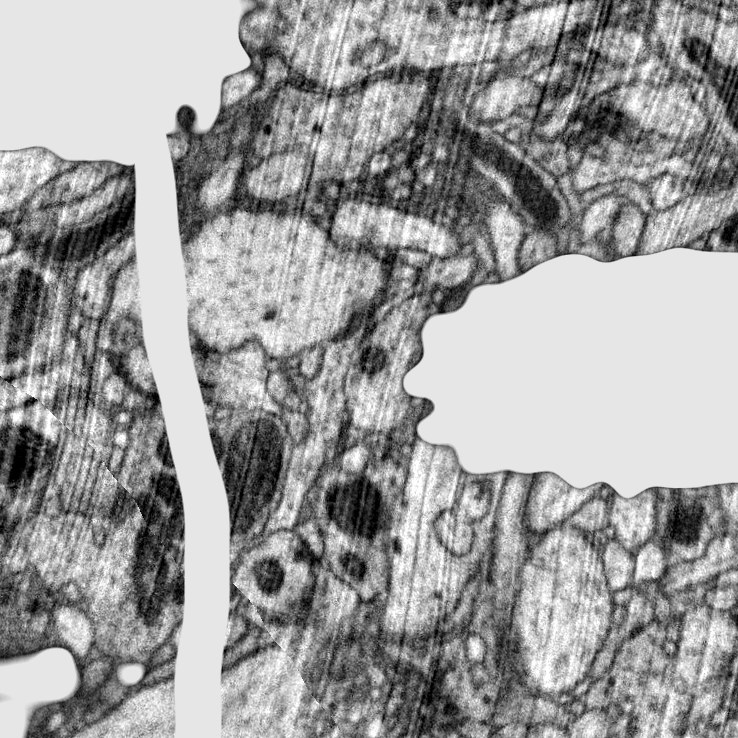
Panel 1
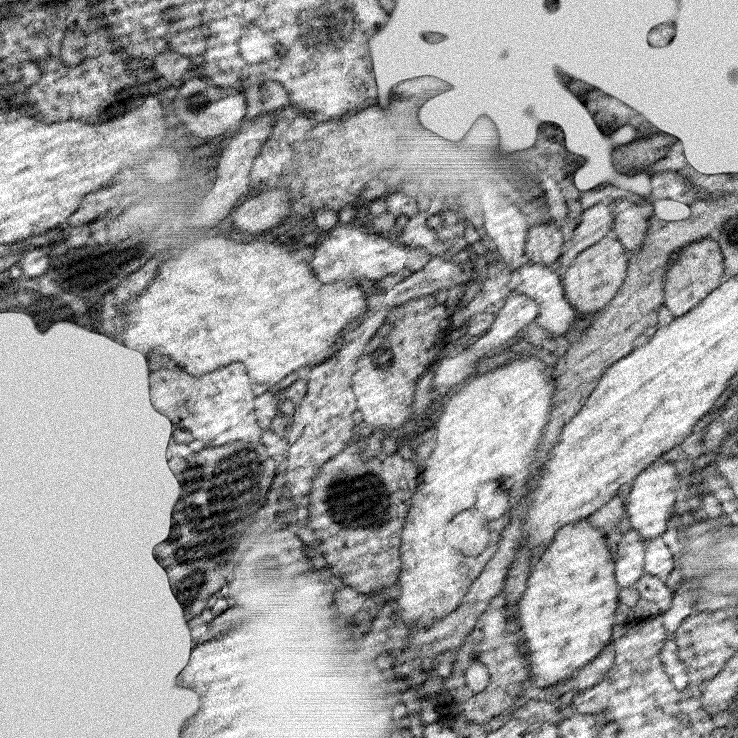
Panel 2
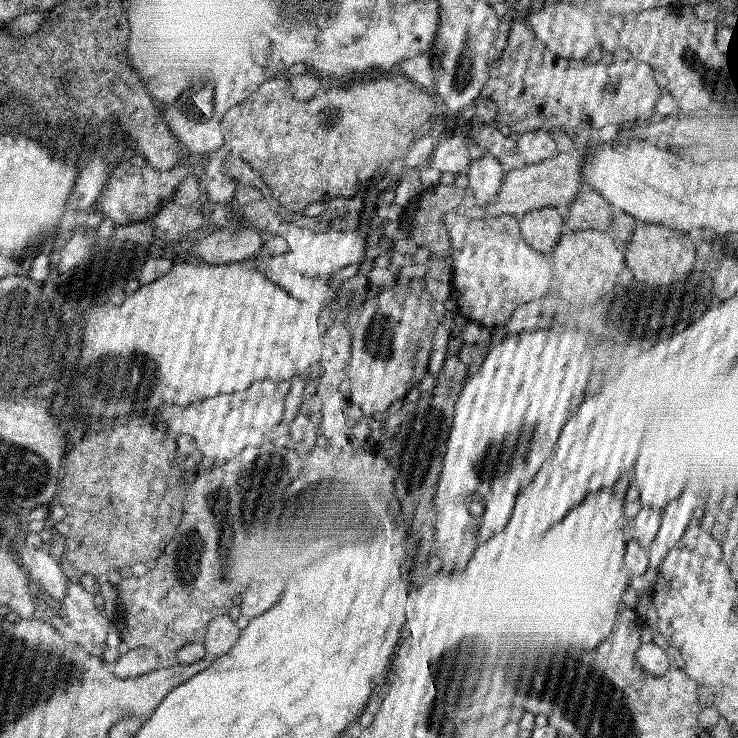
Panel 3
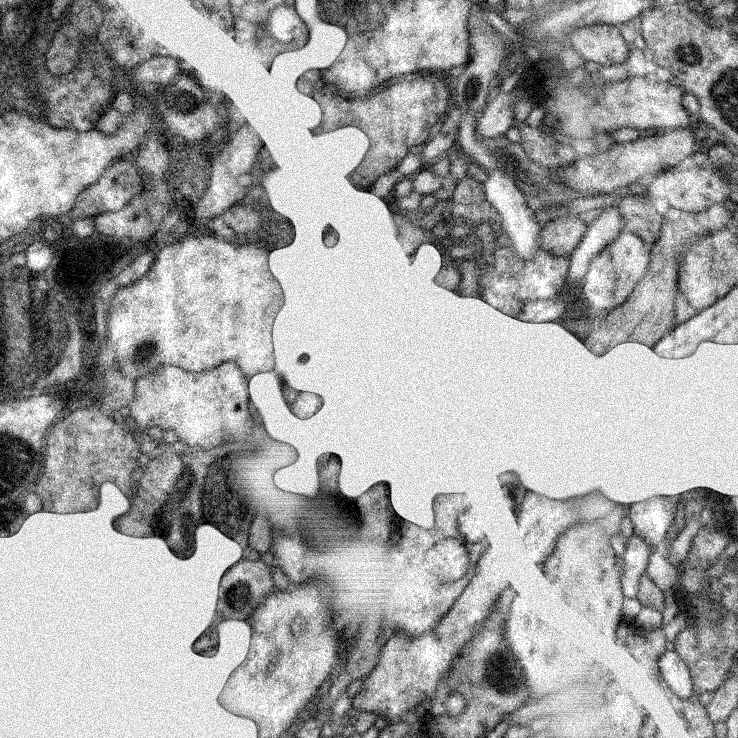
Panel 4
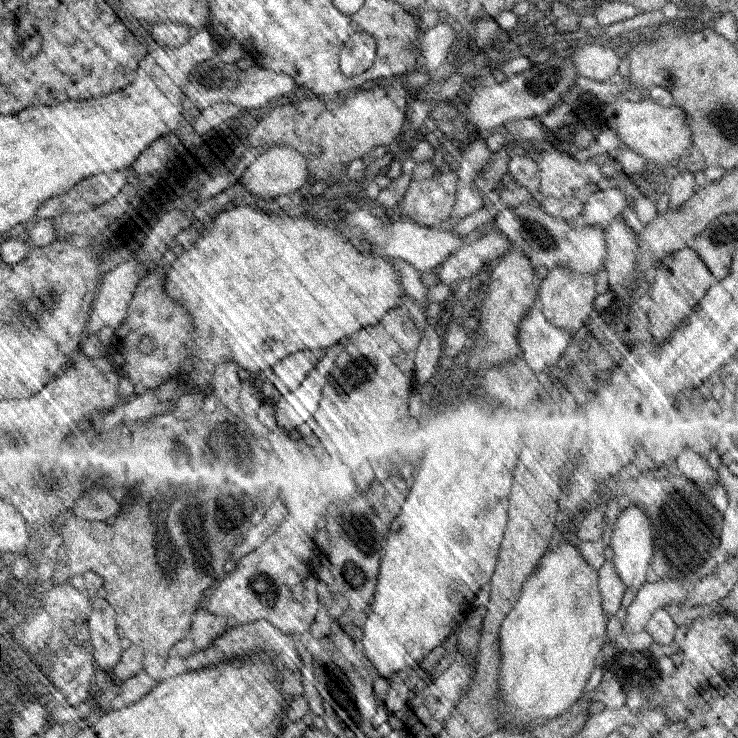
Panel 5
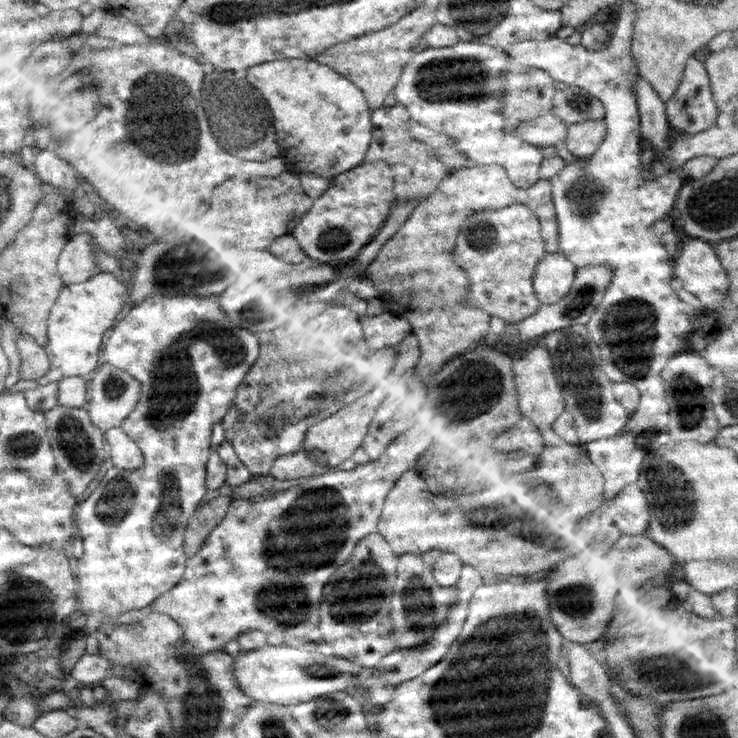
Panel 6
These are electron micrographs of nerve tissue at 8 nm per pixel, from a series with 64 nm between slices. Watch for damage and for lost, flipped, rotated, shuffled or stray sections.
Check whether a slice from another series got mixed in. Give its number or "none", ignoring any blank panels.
6

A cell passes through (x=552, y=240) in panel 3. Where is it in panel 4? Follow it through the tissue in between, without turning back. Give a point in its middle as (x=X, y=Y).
(x=561, y=236)

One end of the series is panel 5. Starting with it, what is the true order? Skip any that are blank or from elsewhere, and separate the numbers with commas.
5, 1, 2, 4, 3

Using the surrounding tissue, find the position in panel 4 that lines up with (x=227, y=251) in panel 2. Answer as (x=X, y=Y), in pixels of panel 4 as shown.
(x=221, y=247)

